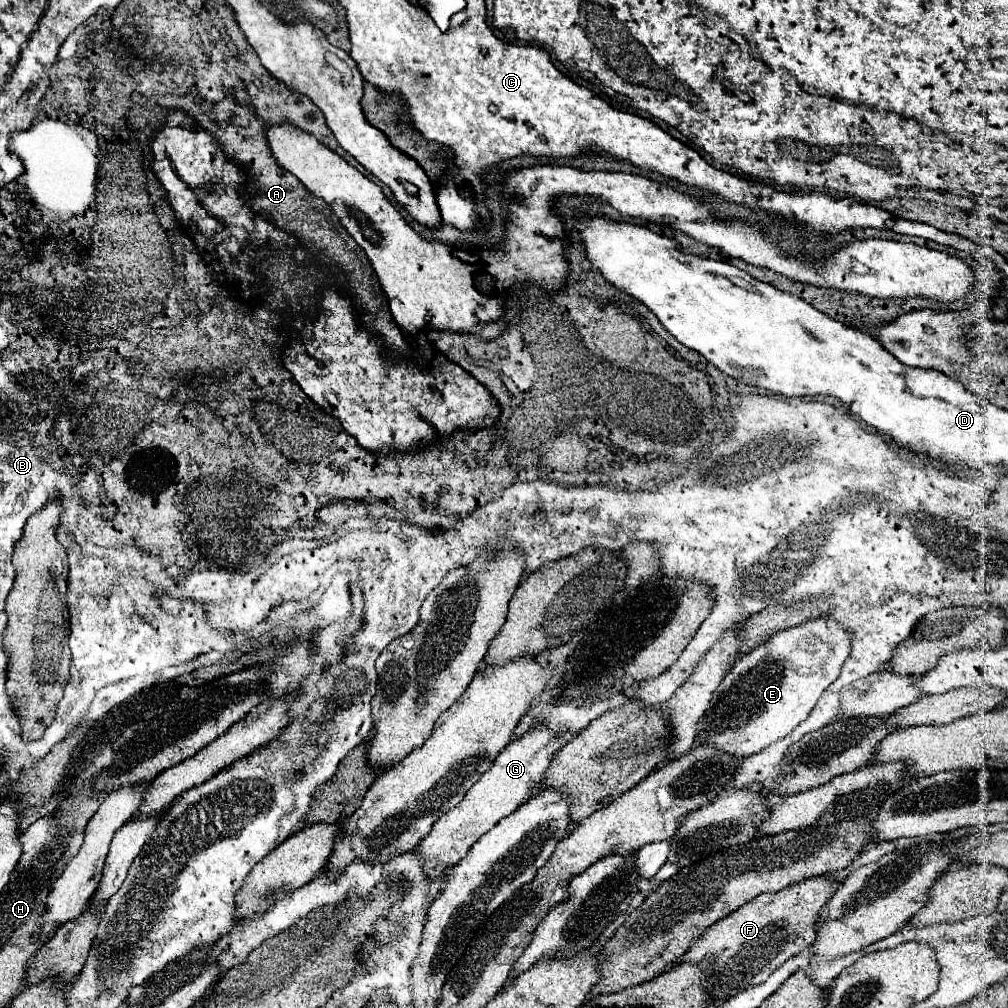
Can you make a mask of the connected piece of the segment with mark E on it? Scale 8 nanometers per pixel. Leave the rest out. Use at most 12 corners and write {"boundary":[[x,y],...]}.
{"boundary":[[819,616],[737,658],[695,744],[743,758],[837,680],[851,630]]}

